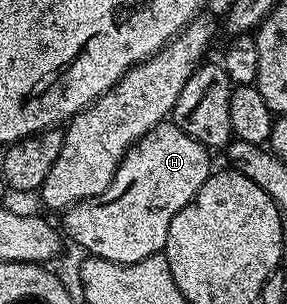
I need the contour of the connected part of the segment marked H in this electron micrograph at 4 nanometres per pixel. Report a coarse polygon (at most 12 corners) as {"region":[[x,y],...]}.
{"region":[[172,121],[128,149],[104,193],[61,216],[91,256],[135,263],[212,174]]}

